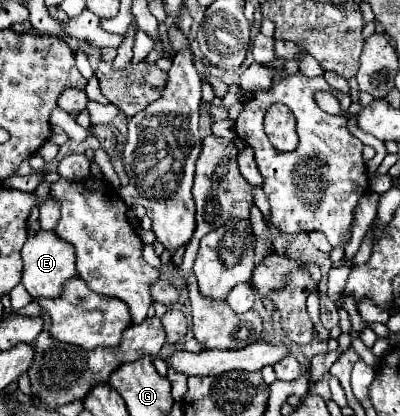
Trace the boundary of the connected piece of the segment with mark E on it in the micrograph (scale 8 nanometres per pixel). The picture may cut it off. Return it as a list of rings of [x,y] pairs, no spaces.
[[[38,229],[34,235],[28,235],[22,247],[22,261],[24,261],[22,285],[32,297],[54,297],[62,289],[62,283],[76,275],[74,247],[68,241],[60,239],[54,231]]]

